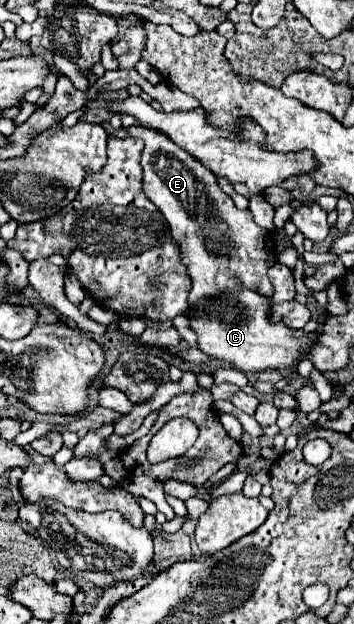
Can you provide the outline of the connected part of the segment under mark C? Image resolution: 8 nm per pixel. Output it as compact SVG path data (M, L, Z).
M239 285L237 291L225 291L217 297L199 301L195 307L185 311L185 317L189 319L189 327L197 333L197 349L207 357L227 361L245 373L261 373L269 369L289 373L291 365L309 355L321 335L305 333L297 337L297 329L271 319L271 307L271 297Z

